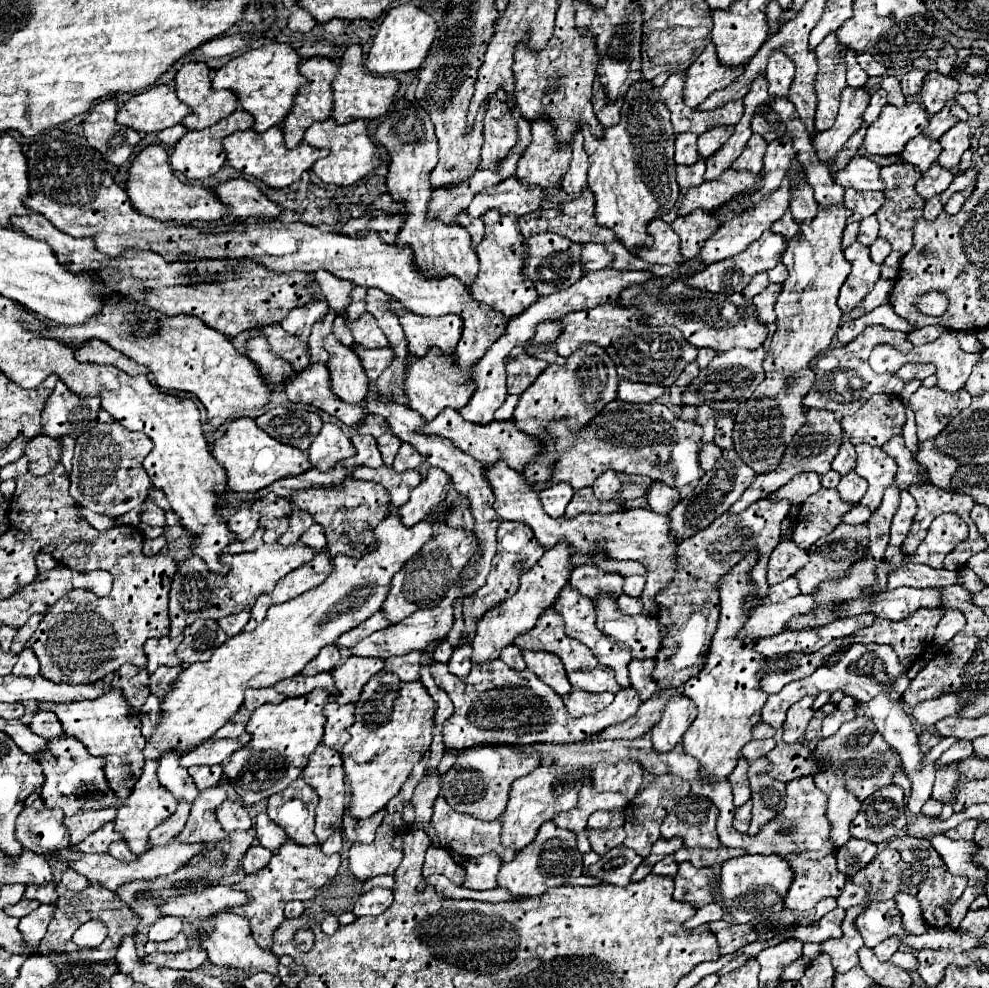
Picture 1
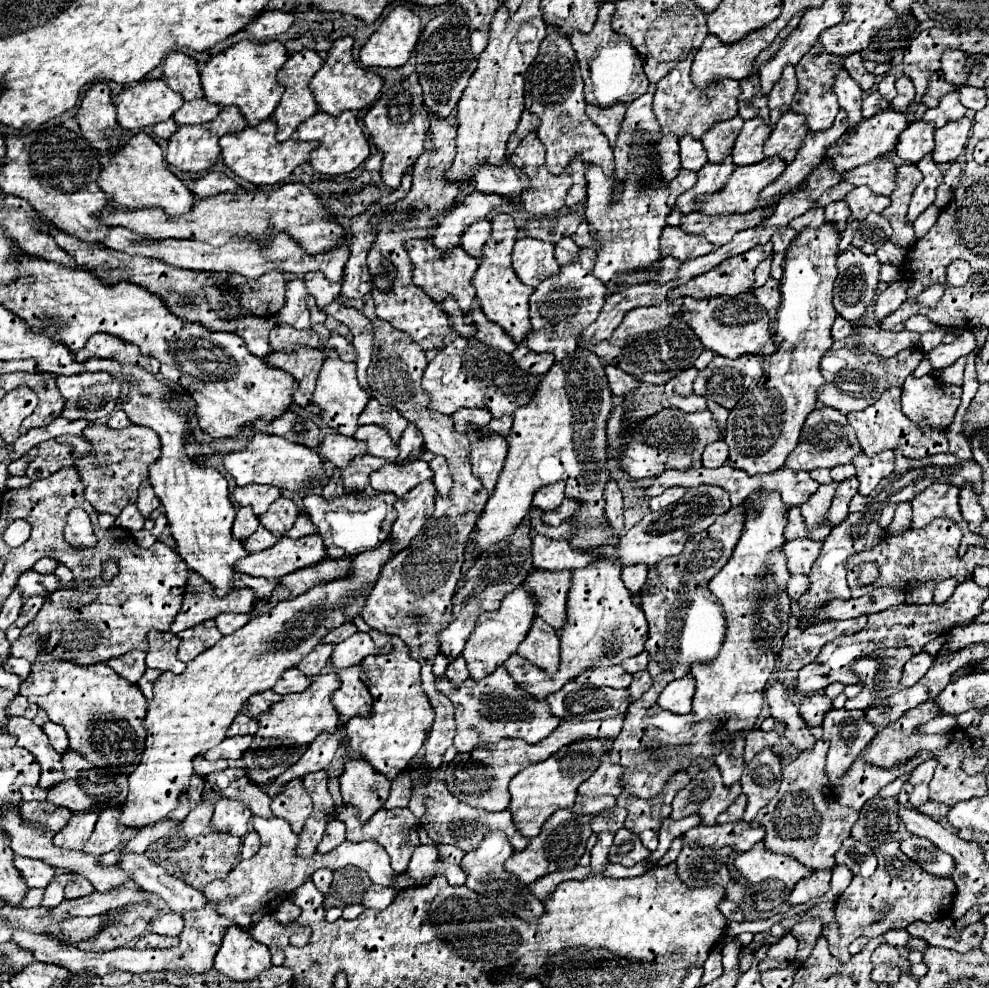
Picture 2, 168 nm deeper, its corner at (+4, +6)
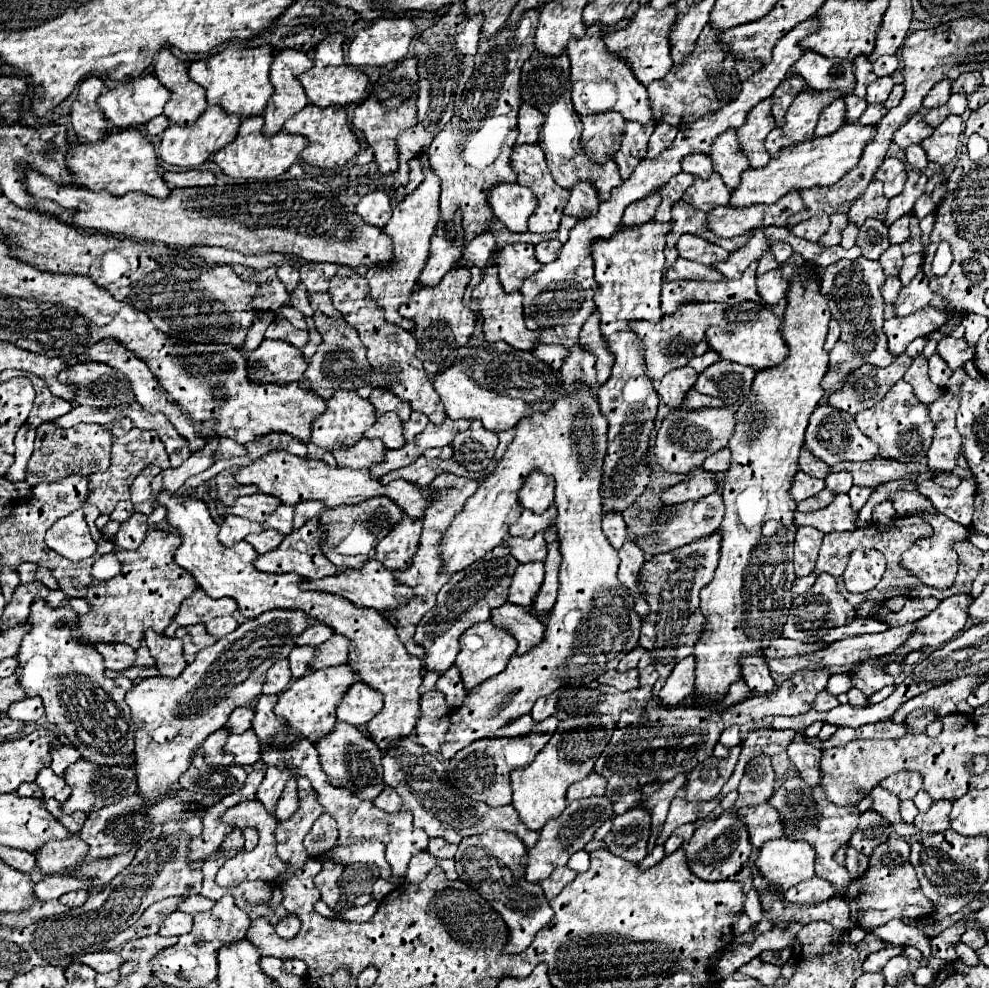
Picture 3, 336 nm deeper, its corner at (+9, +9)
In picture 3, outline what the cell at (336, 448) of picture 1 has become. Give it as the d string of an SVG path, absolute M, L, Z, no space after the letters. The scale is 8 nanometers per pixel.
M363 439L353 445L353 449L337 449L333 455L339 467L361 469L385 461L387 447L379 439Z

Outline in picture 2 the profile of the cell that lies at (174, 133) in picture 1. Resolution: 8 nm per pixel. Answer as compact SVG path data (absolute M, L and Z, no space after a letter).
M172 118L154 126L154 134L158 134L160 138L166 138L166 140L168 140L176 130L178 130L178 124L176 124Z

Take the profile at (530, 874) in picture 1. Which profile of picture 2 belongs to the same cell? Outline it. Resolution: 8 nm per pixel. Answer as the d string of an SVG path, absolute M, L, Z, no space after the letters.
M558 810L554 812L542 826L540 834L528 842L528 846L522 852L514 852L506 862L504 870L516 876L520 882L530 884L540 880L542 876L556 872L556 870L572 870L580 856L586 850L586 840L592 834L590 830L590 820L592 816L576 816L570 810Z

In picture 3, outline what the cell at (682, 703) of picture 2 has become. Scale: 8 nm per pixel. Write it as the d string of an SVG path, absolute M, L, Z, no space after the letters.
M691 655L675 665L669 679L661 687L659 697L665 705L677 705L693 691L693 687L695 687L695 657Z

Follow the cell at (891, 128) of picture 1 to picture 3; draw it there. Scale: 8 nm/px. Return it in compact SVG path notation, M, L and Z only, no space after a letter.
M847 123L831 137L817 137L813 141L805 141L799 145L785 147L779 155L779 159L771 159L767 167L763 169L747 169L743 173L739 187L731 193L731 205L735 207L747 207L755 203L771 205L777 199L781 199L791 189L809 189L817 185L833 185L837 183L849 169L859 163L859 157L865 149L865 145L875 135L875 127L865 127L859 123Z

